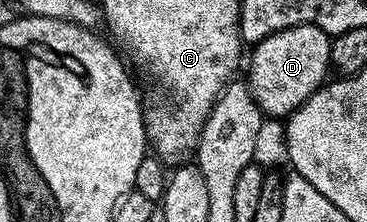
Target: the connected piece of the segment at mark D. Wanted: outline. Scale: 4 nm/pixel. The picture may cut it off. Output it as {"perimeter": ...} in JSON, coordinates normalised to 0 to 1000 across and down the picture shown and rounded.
{"perimeter":[[[850,104],[744,149],[733,167],[722,167],[708,194],[692,198],[687,230],[695,230],[684,248],[684,338],[695,351],[689,423],[706,459],[706,477],[730,523],[779,527],[790,518],[856,410],[866,410],[894,351],[891,320],[896,324],[902,302],[902,176],[872,122],[856,122]]]}

